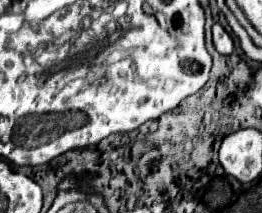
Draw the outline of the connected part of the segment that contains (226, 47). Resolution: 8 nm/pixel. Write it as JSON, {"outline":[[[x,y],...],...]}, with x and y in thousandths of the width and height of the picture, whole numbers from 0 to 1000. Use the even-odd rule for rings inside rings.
{"outline":[[[836,103],[813,113],[813,207],[836,254],[889,254],[889,188]]]}

